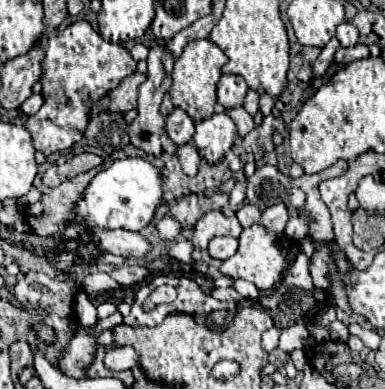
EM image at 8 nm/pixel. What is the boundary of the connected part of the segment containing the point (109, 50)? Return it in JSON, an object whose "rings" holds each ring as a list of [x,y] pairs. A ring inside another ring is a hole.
{"rings":[[[78,20],[56,36],[44,40],[42,66],[44,74],[40,76],[40,82],[44,104],[36,114],[28,116],[26,128],[32,134],[34,148],[46,156],[80,142],[88,126],[90,108],[110,94],[124,76],[136,72],[136,60],[130,52],[120,44],[106,42],[86,20]]]}

